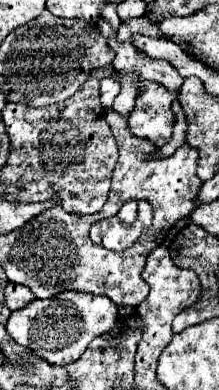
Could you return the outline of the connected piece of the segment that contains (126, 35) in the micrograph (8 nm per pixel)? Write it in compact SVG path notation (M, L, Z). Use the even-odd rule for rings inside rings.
M148 17L128 19L120 25L120 35L118 35L120 43L122 41L132 41L132 35L146 35L146 37L154 37L154 39L164 39L158 25L152 23Z

